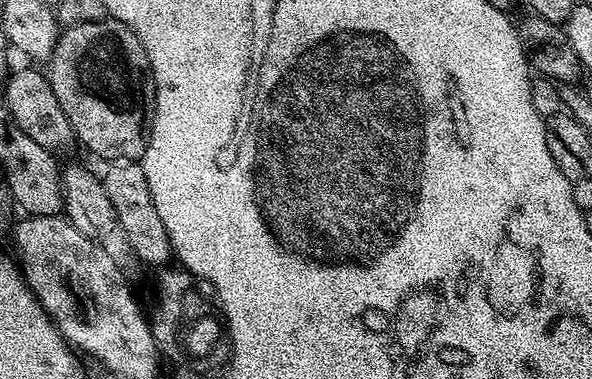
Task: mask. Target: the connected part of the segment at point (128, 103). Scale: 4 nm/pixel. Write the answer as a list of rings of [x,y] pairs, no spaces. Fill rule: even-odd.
[[[111,18],[67,25],[61,31],[60,37],[56,39],[54,50],[46,64],[46,75],[50,86],[54,90],[54,98],[58,98],[58,106],[62,106],[62,110],[72,127],[72,135],[77,141],[81,140],[94,155],[101,156],[101,161],[104,162],[109,160],[140,160],[143,157],[146,146],[148,145],[148,133],[150,131],[150,121],[154,107],[154,85],[152,83],[152,67],[148,61],[146,50],[131,28],[127,28],[122,21]]]

